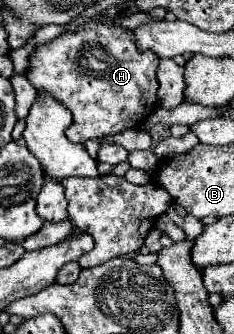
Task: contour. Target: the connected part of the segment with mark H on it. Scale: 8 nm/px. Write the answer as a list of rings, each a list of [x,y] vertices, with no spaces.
[[[95,17],[87,21],[77,31],[67,31],[53,41],[41,43],[35,47],[35,51],[29,55],[29,67],[27,67],[27,79],[37,91],[49,93],[53,99],[63,103],[73,113],[73,123],[67,129],[67,137],[73,143],[85,143],[93,137],[105,137],[115,135],[125,129],[139,127],[155,109],[157,109],[157,65],[159,57],[153,51],[141,51],[137,49],[135,37],[131,29],[123,25],[115,25],[109,17]]]

